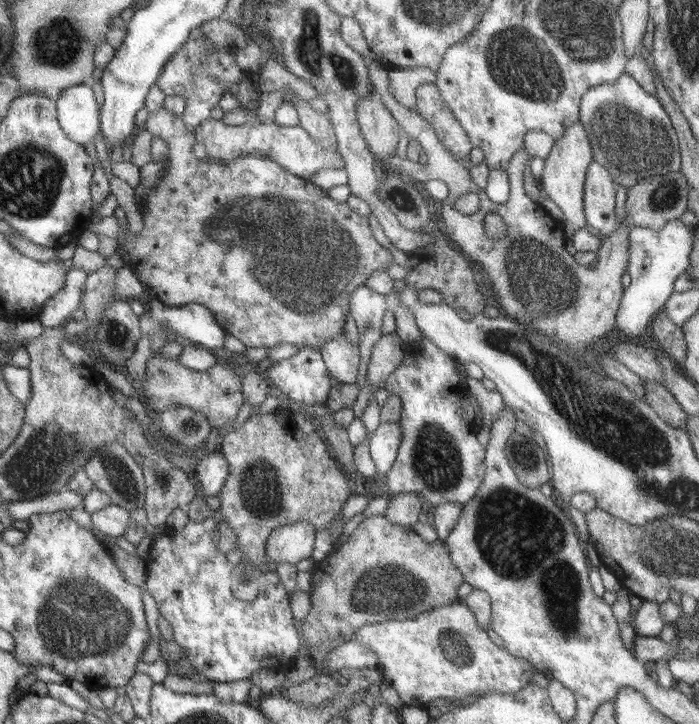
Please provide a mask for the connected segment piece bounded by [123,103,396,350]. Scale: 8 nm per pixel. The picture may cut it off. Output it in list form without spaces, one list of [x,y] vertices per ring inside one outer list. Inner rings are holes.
[[[165,103],[158,110],[149,113],[145,127],[153,138],[168,143],[167,169],[161,179],[151,188],[147,194],[145,205],[139,210],[142,215],[144,227],[141,232],[131,237],[128,223],[124,224],[126,240],[123,245],[127,248],[128,262],[126,269],[134,271],[134,274],[149,288],[149,291],[164,304],[172,307],[181,307],[190,303],[202,304],[211,309],[215,319],[227,331],[227,335],[236,337],[246,348],[268,348],[280,344],[293,344],[299,349],[309,347],[320,350],[324,342],[342,335],[344,321],[351,311],[352,292],[356,288],[363,287],[366,279],[374,272],[388,272],[392,264],[396,264],[396,256],[392,255],[392,248],[384,247],[380,240],[376,240],[376,232],[372,232],[372,220],[368,216],[362,216],[346,203],[338,203],[332,199],[328,192],[315,185],[311,180],[296,176],[288,172],[283,165],[278,164],[263,154],[253,152],[243,157],[235,158],[229,163],[208,157],[198,159],[192,152],[195,144],[194,132],[191,131],[181,116],[172,114],[170,109],[165,108]]]

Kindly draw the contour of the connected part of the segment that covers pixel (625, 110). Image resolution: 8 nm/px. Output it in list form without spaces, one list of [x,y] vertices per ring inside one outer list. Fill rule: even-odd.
[[[627,72],[615,83],[592,87],[583,96],[581,108],[584,109],[584,116],[580,116],[580,123],[586,130],[590,144],[595,148],[594,160],[608,168],[617,183],[629,188],[650,175],[664,175],[681,170],[682,150],[669,113],[658,97],[648,94]]]

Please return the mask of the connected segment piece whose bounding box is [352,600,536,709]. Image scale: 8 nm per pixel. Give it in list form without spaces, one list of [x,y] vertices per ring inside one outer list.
[[[463,601],[436,607],[420,613],[411,620],[383,621],[360,628],[353,638],[365,644],[376,656],[382,682],[390,684],[404,705],[428,708],[432,700],[448,698],[468,698],[474,694],[484,695],[488,692],[516,694],[532,682],[536,668],[527,660],[512,656],[506,648],[497,646],[488,637],[488,633],[478,627],[475,614]]]

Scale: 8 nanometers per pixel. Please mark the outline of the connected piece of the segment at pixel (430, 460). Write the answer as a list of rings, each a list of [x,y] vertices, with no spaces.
[[[422,337],[420,344],[406,347],[403,365],[385,383],[385,390],[402,398],[402,436],[392,468],[383,479],[378,479],[378,488],[370,489],[367,495],[374,497],[394,497],[403,493],[417,493],[427,500],[427,503],[438,505],[448,502],[466,504],[474,499],[482,486],[487,468],[484,466],[484,447],[476,434],[470,430],[468,422],[462,418],[462,400],[464,400],[464,384],[460,384],[458,376],[460,368],[454,357],[444,353],[438,345]]]

